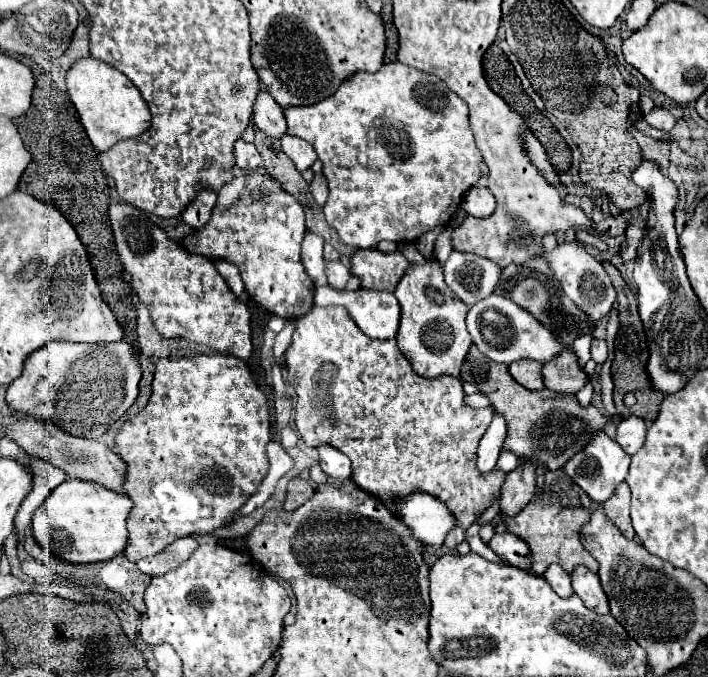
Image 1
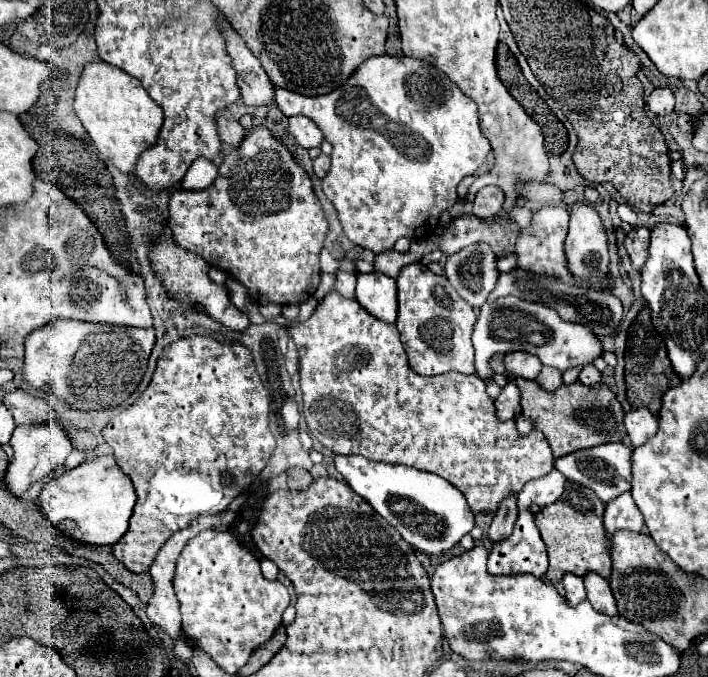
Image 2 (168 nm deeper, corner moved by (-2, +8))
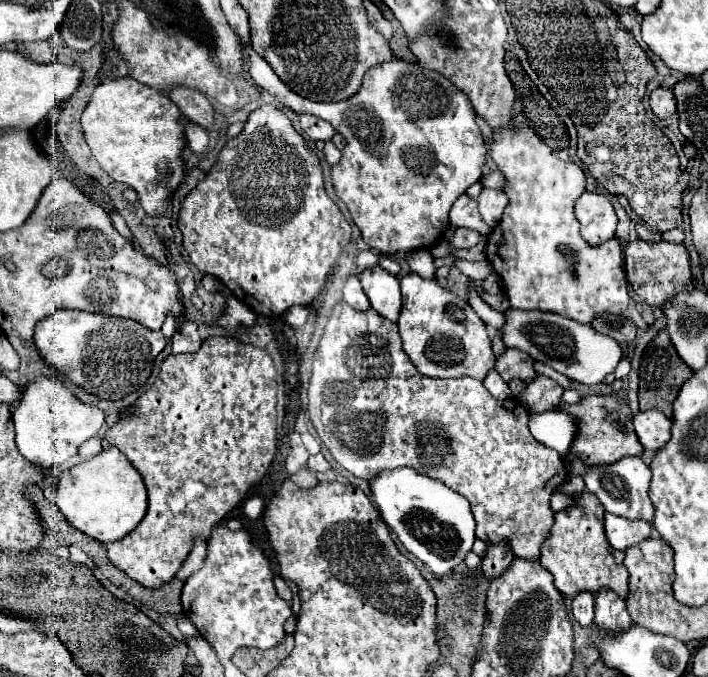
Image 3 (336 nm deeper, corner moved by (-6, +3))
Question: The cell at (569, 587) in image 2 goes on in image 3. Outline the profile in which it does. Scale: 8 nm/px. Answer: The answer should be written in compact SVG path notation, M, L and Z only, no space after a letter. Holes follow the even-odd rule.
M577 594L577 598L573 598L571 602L571 612L575 616L575 620L585 626L585 628L591 628L593 624L593 604L595 604L595 596L593 594Z

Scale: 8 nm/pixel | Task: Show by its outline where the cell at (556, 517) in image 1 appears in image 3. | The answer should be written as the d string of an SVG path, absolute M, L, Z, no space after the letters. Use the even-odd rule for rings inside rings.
M579 494L573 504L555 514L549 536L541 544L541 564L553 574L555 588L573 598L579 592L599 592L601 586L611 588L621 598L627 596L627 570L623 566L623 552L613 550L605 538L605 510L601 502L589 494Z

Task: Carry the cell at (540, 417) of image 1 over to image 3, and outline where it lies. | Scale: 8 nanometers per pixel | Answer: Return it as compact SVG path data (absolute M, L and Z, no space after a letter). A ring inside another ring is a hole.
M585 396L577 404L561 402L561 406L555 406L553 410L577 418L577 434L569 452L585 464L611 464L625 456L639 456L643 452L633 430L633 412L627 402L617 396Z

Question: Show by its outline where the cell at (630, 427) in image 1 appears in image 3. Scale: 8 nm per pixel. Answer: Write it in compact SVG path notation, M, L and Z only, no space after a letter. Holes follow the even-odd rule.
M647 410L647 412L639 412L633 416L633 424L635 424L635 432L637 438L641 442L643 448L647 450L659 450L661 446L665 446L665 442L671 436L671 420L661 414L659 410Z

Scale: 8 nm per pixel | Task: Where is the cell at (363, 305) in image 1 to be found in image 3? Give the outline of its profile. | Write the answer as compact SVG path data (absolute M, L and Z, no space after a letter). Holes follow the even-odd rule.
M373 266L373 268L367 268L359 276L359 280L371 302L371 308L379 312L383 318L397 322L401 312L401 292L399 292L397 276L389 274L379 266Z

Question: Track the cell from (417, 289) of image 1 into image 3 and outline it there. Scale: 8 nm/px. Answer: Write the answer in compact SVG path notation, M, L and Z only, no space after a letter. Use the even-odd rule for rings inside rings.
M409 272L401 276L401 294L403 294L403 310L399 316L399 334L403 338L403 350L413 362L413 366L423 376L433 378L461 378L471 376L477 380L483 380L485 374L495 366L495 356L491 350L491 340L487 334L487 326L483 320L469 308L467 300L455 296L447 288L443 288L437 280L425 280L415 272Z

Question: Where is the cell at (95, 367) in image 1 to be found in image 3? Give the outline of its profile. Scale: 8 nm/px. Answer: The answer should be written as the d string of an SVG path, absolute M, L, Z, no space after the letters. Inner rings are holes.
M55 310L35 326L33 344L47 366L57 374L65 374L67 380L81 386L85 392L101 400L121 400L137 390L139 384L147 382L153 360L167 342L161 332L147 330L133 320L77 310Z

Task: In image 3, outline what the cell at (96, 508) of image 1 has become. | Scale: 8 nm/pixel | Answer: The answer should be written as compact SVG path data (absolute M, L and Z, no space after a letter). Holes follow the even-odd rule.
M113 446L105 448L91 460L85 460L59 476L55 504L65 520L83 534L109 544L125 538L147 512L147 490L141 474Z

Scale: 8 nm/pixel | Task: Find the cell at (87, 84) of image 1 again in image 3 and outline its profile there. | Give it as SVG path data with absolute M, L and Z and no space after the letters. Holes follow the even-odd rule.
M113 76L113 78L105 78L95 88L95 92L81 116L85 140L87 140L93 156L101 164L101 168L109 176L113 176L117 182L123 182L123 184L135 188L145 212L151 216L161 214L165 210L165 200L167 200L169 192L185 178L183 160L181 160L181 152L185 148L185 134L181 130L183 126L177 120L179 114L181 114L181 110L161 92L139 84L130 76Z

